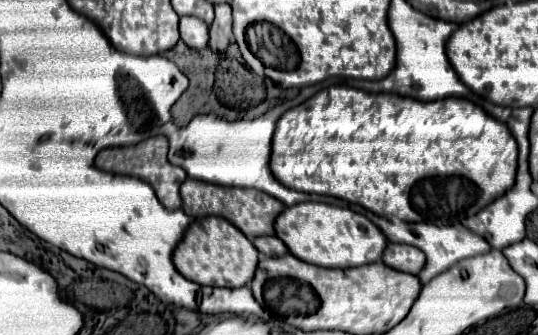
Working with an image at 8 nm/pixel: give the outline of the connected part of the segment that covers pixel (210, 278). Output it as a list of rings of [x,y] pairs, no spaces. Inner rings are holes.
[[[224,217],[196,219],[174,249],[174,267],[190,281],[210,287],[242,287],[250,285],[258,267],[258,249]]]

